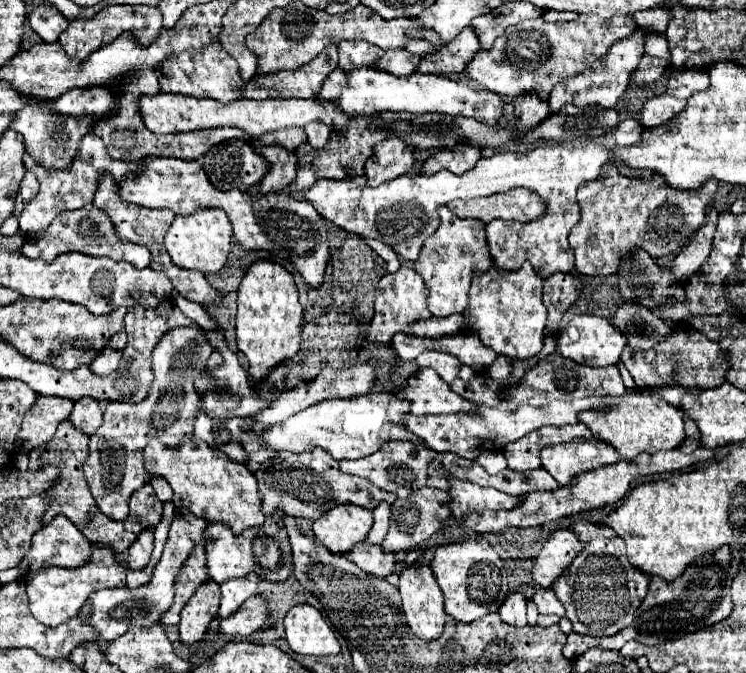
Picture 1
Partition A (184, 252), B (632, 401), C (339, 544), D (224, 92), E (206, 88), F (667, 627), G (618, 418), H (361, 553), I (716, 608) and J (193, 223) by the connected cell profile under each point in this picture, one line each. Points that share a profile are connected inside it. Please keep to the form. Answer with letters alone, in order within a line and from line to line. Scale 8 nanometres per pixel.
A J
B G
C
D E
F I
H

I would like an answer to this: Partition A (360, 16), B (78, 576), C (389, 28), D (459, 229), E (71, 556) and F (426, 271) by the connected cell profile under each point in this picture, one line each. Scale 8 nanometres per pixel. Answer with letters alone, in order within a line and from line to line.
A C
B
D F
E

